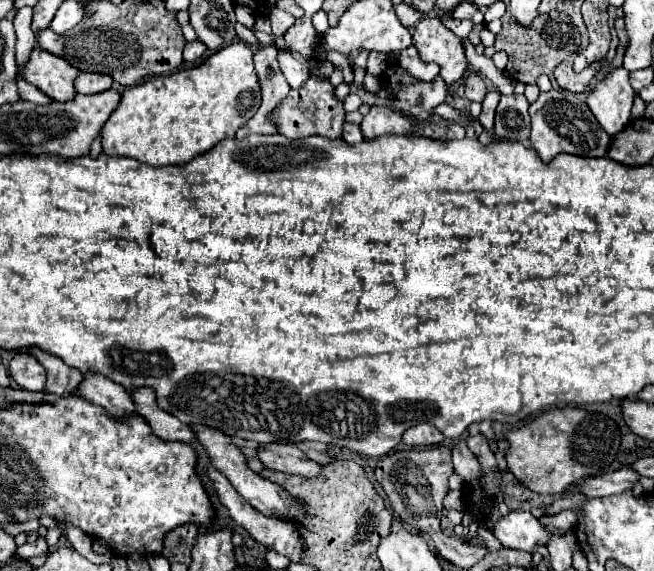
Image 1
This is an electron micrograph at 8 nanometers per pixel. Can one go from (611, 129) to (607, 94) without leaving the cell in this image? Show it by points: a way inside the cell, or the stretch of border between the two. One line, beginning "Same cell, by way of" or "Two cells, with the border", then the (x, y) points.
Same cell, by way of (607, 112)

